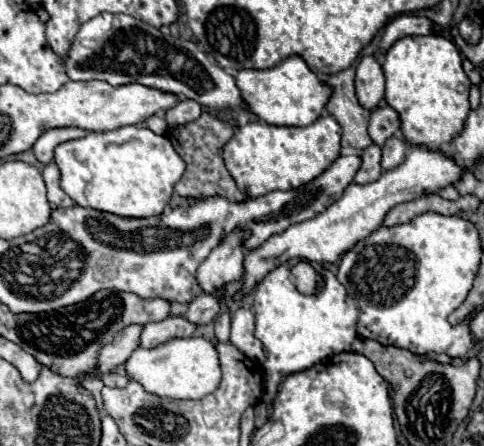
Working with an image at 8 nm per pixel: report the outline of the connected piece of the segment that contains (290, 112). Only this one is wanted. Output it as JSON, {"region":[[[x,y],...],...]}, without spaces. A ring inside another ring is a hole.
{"region":[[[290,56],[278,66],[268,70],[240,70],[236,84],[248,104],[248,108],[264,122],[276,126],[308,126],[318,120],[332,96],[332,86],[320,82],[320,78],[308,68],[300,56]]]}

